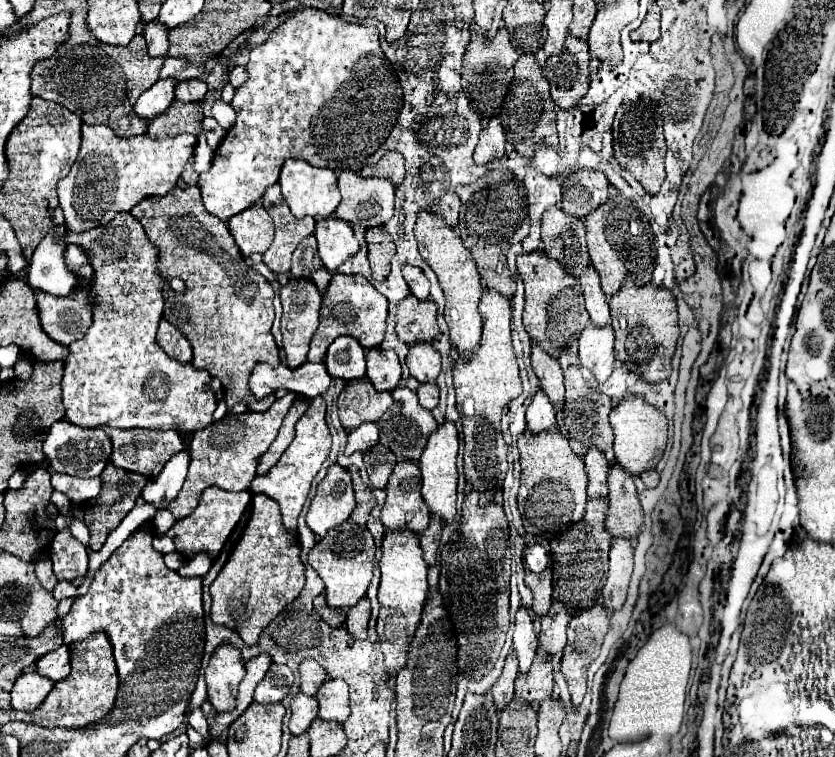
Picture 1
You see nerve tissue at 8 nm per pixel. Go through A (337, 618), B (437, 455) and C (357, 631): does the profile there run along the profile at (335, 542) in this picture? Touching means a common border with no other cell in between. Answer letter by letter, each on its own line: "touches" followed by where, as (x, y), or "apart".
A: touches (332, 606)
B: apart
C: touches (356, 604)

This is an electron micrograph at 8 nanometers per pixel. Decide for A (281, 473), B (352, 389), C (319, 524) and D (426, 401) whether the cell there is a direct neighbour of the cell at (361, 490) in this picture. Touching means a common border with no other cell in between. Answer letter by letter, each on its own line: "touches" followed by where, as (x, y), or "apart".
A: apart
B: apart
C: touches (353, 490)
D: apart

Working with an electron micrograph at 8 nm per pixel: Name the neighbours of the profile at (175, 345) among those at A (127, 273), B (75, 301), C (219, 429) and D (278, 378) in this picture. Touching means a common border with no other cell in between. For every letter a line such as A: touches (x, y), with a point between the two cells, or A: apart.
A: touches (163, 349)
B: apart
C: apart
D: apart

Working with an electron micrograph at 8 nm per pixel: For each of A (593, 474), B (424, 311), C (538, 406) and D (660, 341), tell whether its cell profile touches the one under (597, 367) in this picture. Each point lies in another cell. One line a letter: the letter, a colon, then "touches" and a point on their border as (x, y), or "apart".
A: apart
B: apart
C: apart
D: touches (614, 339)

